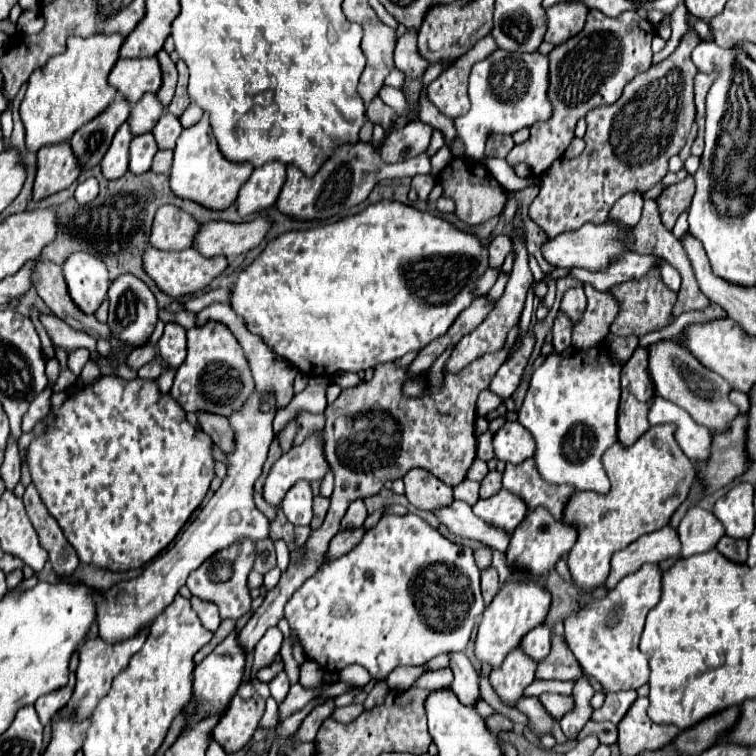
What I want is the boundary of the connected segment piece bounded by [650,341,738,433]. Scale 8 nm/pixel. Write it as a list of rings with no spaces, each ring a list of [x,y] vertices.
[[[660,341],[650,345],[650,377],[654,381],[656,395],[680,405],[698,425],[704,425],[714,433],[722,433],[738,415],[738,407],[728,397],[732,387],[718,373],[700,365],[700,361],[676,341]]]

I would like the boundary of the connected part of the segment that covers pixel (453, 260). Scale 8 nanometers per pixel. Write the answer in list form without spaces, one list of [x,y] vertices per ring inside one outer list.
[[[380,201],[376,205],[366,207],[362,213],[340,219],[336,223],[322,225],[322,227],[308,229],[308,231],[282,233],[276,239],[272,239],[266,245],[266,249],[234,281],[234,285],[230,289],[230,307],[244,319],[246,329],[250,333],[262,337],[262,341],[266,341],[266,345],[270,345],[270,349],[274,349],[274,353],[278,353],[278,357],[290,361],[298,371],[302,371],[306,375],[334,375],[340,371],[360,373],[378,363],[388,363],[388,361],[394,361],[410,351],[424,349],[436,337],[446,333],[448,327],[454,323],[454,319],[460,315],[460,311],[464,311],[470,305],[470,301],[474,299],[472,297],[474,281],[486,269],[488,269],[488,253],[482,249],[480,239],[476,239],[474,235],[462,233],[452,223],[444,221],[442,217],[422,213],[404,203]]]

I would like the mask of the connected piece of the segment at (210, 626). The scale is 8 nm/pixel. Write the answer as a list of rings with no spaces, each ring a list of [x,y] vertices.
[[[192,597],[190,599],[192,603],[192,609],[196,611],[196,615],[200,617],[202,625],[208,629],[208,631],[216,631],[218,625],[220,625],[220,615],[218,615],[218,607],[212,605],[212,603],[202,603],[198,597]]]

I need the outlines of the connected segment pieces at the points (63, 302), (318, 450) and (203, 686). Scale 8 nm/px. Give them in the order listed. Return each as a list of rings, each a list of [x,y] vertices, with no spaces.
[[[38,257],[36,265],[32,269],[32,281],[34,281],[34,287],[38,289],[38,295],[48,305],[48,309],[58,319],[68,323],[72,329],[84,331],[84,333],[92,335],[94,339],[108,339],[108,341],[114,339],[108,331],[108,325],[98,323],[94,315],[82,313],[72,303],[64,277],[62,277],[62,269],[58,265],[54,265],[46,259],[42,259],[42,263],[40,263],[40,257]]]
[[[322,435],[308,437],[302,445],[292,447],[274,463],[262,489],[262,497],[266,503],[278,507],[290,487],[302,479],[308,483],[322,481],[322,477],[330,469],[322,453],[322,443]]]
[[[234,629],[194,671],[194,681],[192,681],[194,689],[192,691],[198,699],[198,707],[196,707],[196,713],[188,717],[188,723],[200,721],[202,717],[208,717],[228,705],[230,697],[234,697],[234,693],[238,691],[238,685],[242,683],[244,661],[246,661],[246,653],[238,641],[238,629]]]

